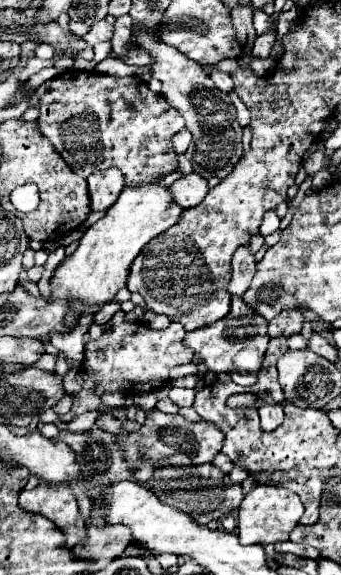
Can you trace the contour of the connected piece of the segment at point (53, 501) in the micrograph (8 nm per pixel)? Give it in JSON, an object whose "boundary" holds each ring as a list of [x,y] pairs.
{"boundary":[[[40,484],[34,490],[22,490],[18,502],[28,512],[38,512],[48,520],[54,520],[54,524],[58,524],[58,528],[66,534],[70,546],[78,544],[78,540],[82,540],[88,532],[78,510],[78,502],[68,486],[48,488]]]}

